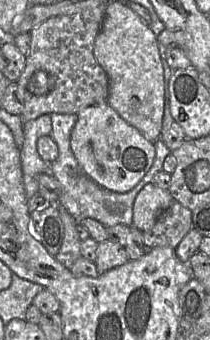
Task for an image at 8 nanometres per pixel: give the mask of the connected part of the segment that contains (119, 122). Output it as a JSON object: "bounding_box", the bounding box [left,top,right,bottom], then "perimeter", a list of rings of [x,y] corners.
{"bounding_box":[70,102,156,193],"perimeter":[[[108,102],[89,106],[77,114],[70,145],[81,170],[101,187],[117,193],[132,190],[148,172],[156,154],[154,143],[127,123]]]}

